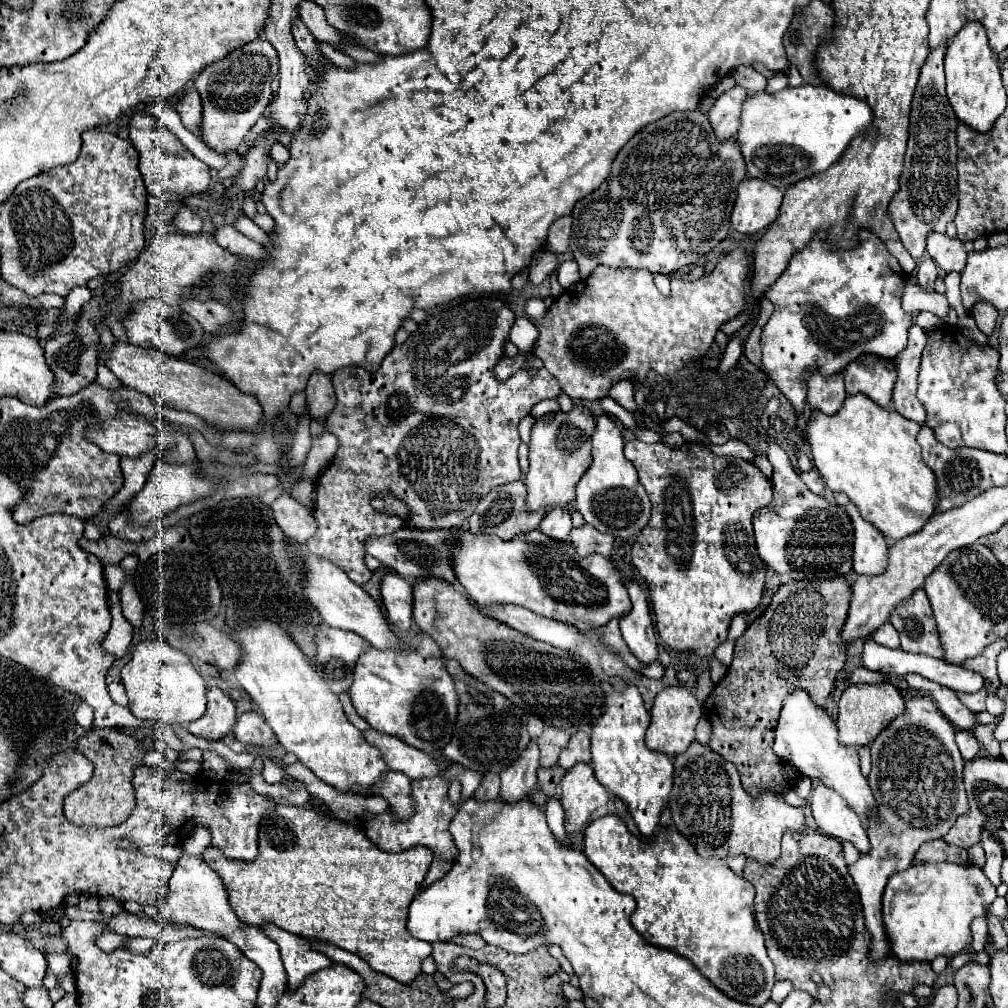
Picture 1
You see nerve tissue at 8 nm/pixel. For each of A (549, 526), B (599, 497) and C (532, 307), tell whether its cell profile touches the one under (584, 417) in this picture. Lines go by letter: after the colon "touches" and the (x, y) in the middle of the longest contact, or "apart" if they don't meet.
A: touches (559, 505)
B: touches (591, 459)
C: apart

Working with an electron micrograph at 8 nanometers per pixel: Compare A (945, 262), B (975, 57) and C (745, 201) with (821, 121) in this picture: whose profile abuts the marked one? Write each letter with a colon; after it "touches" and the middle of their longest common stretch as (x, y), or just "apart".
A: apart
B: apart
C: touches (767, 182)

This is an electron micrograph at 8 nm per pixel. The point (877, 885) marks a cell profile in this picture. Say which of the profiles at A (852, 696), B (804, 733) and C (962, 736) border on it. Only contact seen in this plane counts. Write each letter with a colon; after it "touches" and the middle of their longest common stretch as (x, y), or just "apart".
A: touches (891, 721)
B: touches (873, 797)
C: touches (958, 747)

